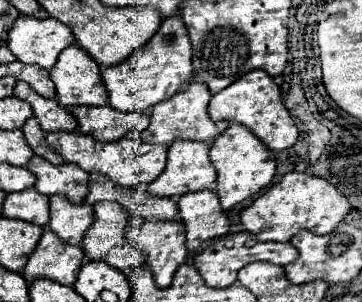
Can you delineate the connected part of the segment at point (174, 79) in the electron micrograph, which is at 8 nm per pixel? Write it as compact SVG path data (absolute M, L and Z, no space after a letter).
M179 16L165 18L155 36L139 48L129 60L121 62L119 66L109 66L101 72L101 80L109 94L109 106L121 112L151 112L151 108L177 94L183 84L189 82L193 76L191 66L191 40L185 30L185 24Z

